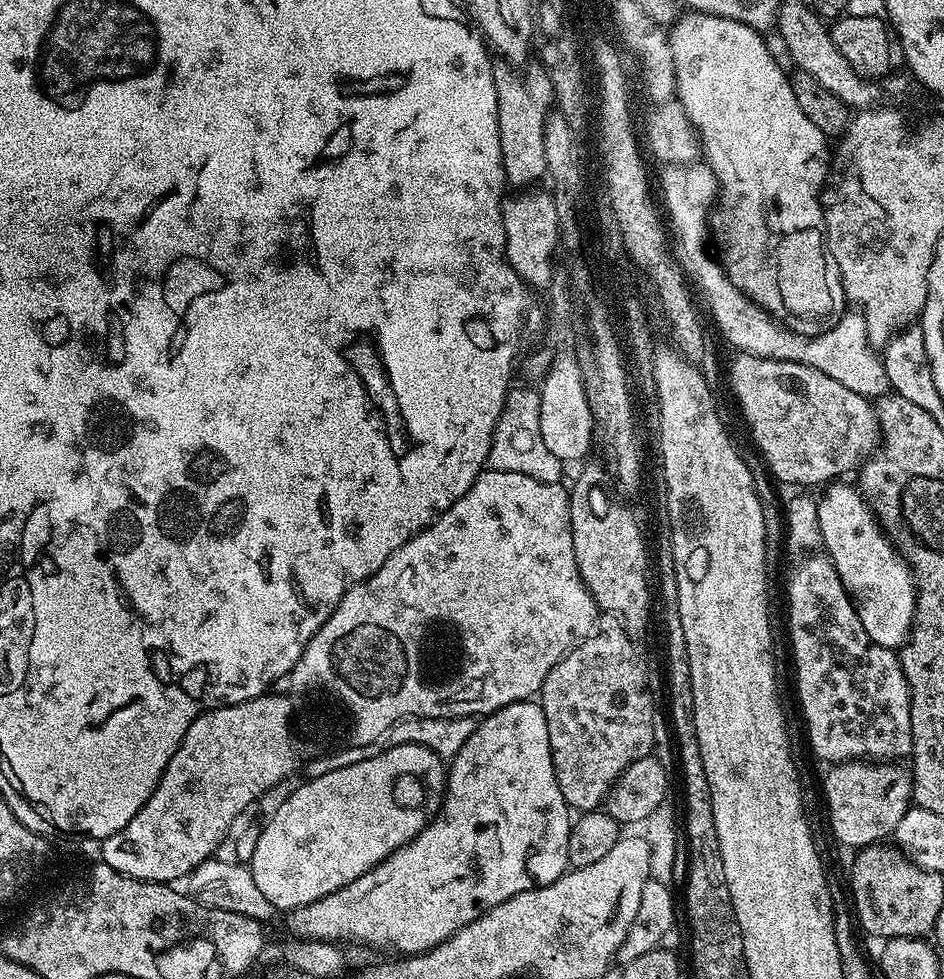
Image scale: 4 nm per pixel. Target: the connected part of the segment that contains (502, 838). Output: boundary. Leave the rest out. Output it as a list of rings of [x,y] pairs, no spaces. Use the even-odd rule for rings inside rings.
[[[519,700],[496,712],[490,712],[477,723],[470,738],[466,738],[466,746],[458,750],[446,768],[446,791],[442,801],[442,811],[433,816],[427,827],[416,835],[416,839],[406,846],[390,854],[378,866],[374,866],[362,878],[354,878],[346,886],[334,890],[334,894],[326,894],[326,898],[310,902],[306,906],[287,909],[284,924],[288,932],[300,942],[344,942],[353,940],[356,944],[369,944],[372,948],[385,948],[388,952],[398,953],[401,957],[419,956],[421,952],[429,952],[442,942],[446,942],[458,930],[462,930],[470,922],[474,922],[483,912],[488,912],[494,906],[506,902],[506,898],[514,898],[514,894],[522,894],[531,888],[541,888],[552,884],[565,872],[569,871],[568,843],[573,817],[570,815],[568,804],[562,798],[562,790],[556,781],[554,766],[552,765],[552,751],[550,750],[550,734],[546,730],[546,714],[540,709],[539,703],[532,700]]]

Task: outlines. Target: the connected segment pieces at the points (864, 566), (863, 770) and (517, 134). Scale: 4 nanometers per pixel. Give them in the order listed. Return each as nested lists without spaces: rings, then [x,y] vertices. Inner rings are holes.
[[[832,482],[823,489],[824,497],[818,500],[818,526],[823,551],[832,565],[838,570],[842,586],[856,605],[856,613],[870,638],[878,646],[899,649],[908,639],[912,630],[912,620],[916,617],[916,582],[907,560],[897,551],[896,545],[889,539],[881,527],[867,500],[860,494],[859,487],[852,488],[848,482]]]
[[[849,762],[838,764],[827,769],[828,777],[824,780],[822,800],[826,805],[827,823],[831,835],[840,844],[851,850],[859,850],[875,845],[883,836],[891,837],[895,833],[898,822],[908,812],[912,804],[912,777],[907,767],[885,764],[882,762]]]
[[[493,67],[494,86],[498,98],[498,134],[502,146],[504,178],[509,185],[532,186],[545,179],[546,153],[543,150],[544,124],[554,104],[551,79],[543,67],[529,67],[524,77],[518,78],[509,67]]]

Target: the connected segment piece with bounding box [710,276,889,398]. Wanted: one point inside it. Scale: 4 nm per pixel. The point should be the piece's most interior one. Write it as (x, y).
(845, 352)

